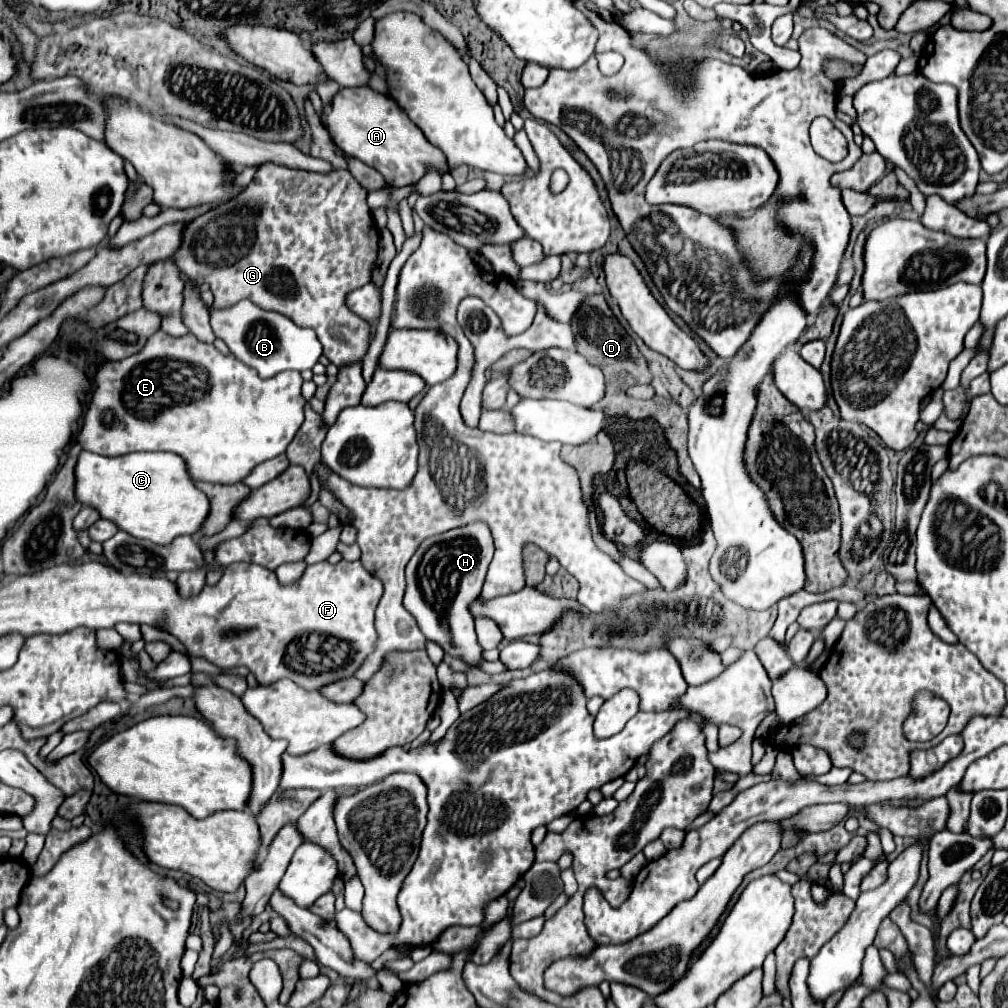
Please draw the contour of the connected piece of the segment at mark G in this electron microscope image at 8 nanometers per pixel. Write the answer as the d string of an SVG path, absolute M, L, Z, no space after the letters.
M265 162L265 164L259 164L257 166L257 172L251 180L251 184L239 192L237 196L233 196L231 200L219 204L217 208L209 210L207 214L203 216L197 216L187 228L185 228L185 234L183 234L183 244L179 248L179 252L173 256L175 260L179 260L179 268L183 268L183 272L197 282L197 276L201 284L209 284L213 296L215 296L215 302L213 302L213 308L229 308L233 304L237 304L239 300L243 298L249 298L253 300L257 306L261 306L263 310L275 310L287 318L291 318L297 326L301 328L311 328L315 330L321 346L323 346L323 354L335 364L335 366L343 366L343 364L349 364L349 362L361 362L363 356L367 354L367 348L369 348L369 342L371 342L371 324L359 316L355 316L345 304L345 296L347 292L355 290L355 288L361 288L363 284L369 282L369 274L371 274L371 268L375 264L375 248L377 248L377 242L379 242L379 232L375 228L375 222L371 218L371 210L367 206L367 190L351 176L349 170L341 170L341 168L335 168L327 174L323 172L309 172L309 170L299 170L299 168L289 168L289 166L283 166L283 164L275 164L275 162Z

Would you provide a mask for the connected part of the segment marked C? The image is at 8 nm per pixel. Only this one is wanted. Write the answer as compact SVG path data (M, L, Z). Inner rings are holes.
M85 450L79 454L75 466L75 498L85 506L95 508L103 520L111 520L119 530L155 544L169 544L175 536L183 534L197 534L209 512L209 500L187 476L183 458L171 452L131 452L111 458Z

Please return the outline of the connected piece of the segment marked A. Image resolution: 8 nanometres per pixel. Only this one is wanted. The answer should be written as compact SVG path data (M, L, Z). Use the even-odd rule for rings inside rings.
M367 86L341 88L331 98L331 102L323 106L319 120L327 128L335 146L381 172L383 178L395 188L419 182L423 178L425 164L445 164L443 154L433 144L427 144L427 138L411 120L407 120L407 114L397 108L389 96L379 94Z

